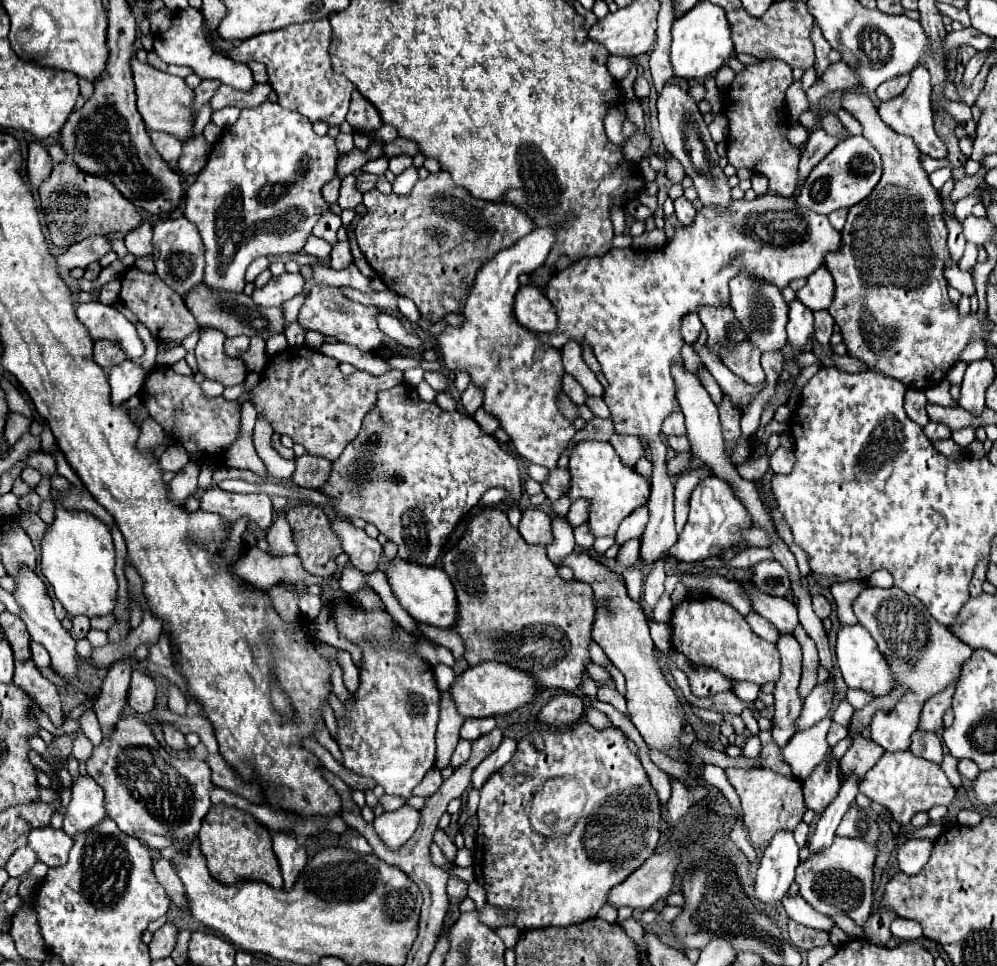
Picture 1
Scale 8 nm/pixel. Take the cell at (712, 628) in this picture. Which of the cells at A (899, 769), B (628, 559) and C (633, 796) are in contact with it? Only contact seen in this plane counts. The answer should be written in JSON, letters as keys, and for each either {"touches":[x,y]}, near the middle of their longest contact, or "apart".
{"A":"apart","B":"apart","C":"apart"}

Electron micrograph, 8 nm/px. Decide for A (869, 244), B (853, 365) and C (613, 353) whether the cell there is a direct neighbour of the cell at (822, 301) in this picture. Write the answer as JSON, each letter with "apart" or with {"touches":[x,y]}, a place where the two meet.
{"A":{"touches":[834,284]},"B":"apart","C":{"touches":[814,271]}}

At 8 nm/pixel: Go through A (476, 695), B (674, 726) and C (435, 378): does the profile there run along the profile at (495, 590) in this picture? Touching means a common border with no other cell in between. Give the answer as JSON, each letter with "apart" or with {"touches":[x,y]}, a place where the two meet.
{"A":{"touches":[512,666]},"B":{"touches":[594,603]},"C":"apart"}

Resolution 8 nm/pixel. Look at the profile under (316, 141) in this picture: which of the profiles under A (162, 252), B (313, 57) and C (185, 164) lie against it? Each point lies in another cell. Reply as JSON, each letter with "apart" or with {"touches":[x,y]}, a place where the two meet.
{"A":{"touches":[202,243]},"B":{"touches":[295,111]},"C":{"touches":[206,161]}}

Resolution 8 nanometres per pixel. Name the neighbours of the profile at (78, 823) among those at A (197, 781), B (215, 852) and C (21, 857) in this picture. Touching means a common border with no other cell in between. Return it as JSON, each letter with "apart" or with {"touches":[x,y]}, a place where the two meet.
{"A":{"touches":[103,793]},"B":"apart","C":"apart"}

